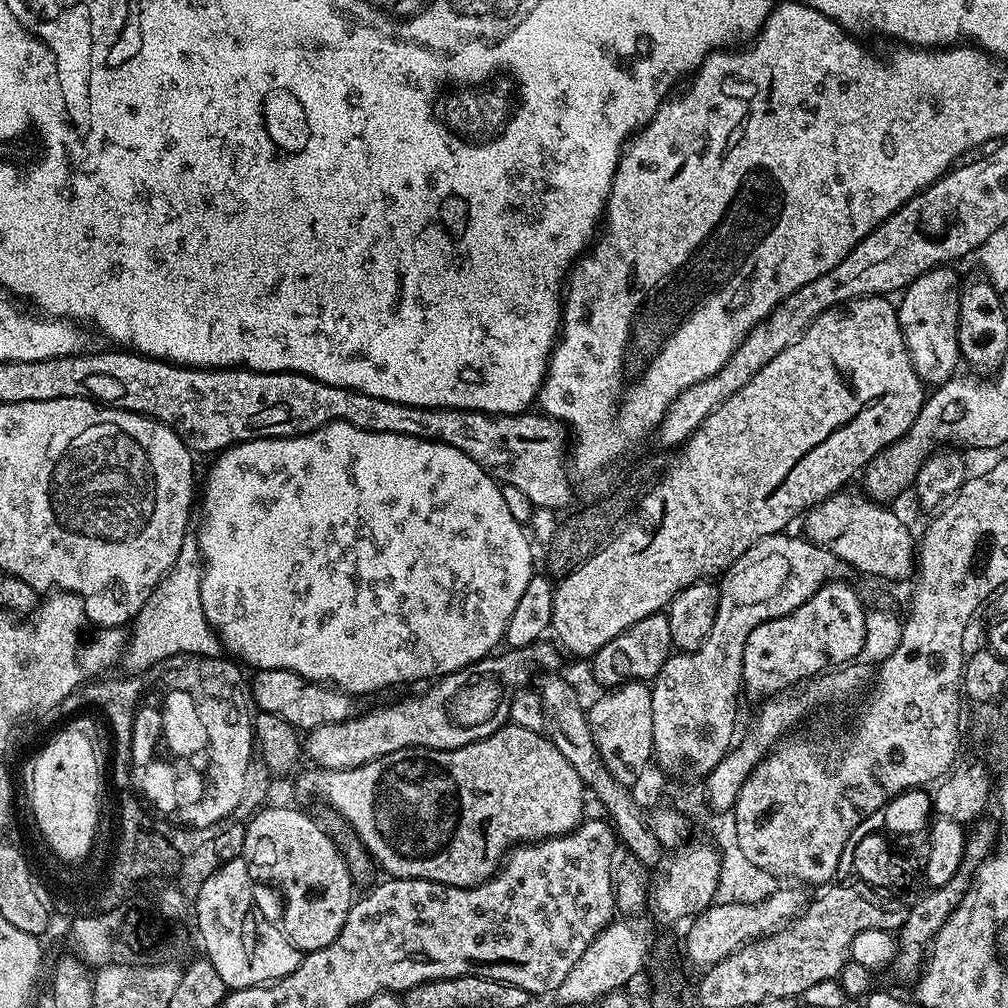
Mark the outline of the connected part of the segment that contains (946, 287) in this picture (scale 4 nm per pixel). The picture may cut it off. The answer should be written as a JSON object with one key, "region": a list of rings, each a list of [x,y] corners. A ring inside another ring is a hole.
{"region":[[[941,266],[932,268],[929,272],[923,272],[918,279],[904,289],[898,300],[896,317],[900,323],[900,329],[904,335],[904,345],[912,359],[914,370],[928,386],[939,386],[951,380],[957,375],[961,367],[960,343],[958,342],[958,314],[960,313],[960,294],[962,280],[956,277],[955,267]]]}

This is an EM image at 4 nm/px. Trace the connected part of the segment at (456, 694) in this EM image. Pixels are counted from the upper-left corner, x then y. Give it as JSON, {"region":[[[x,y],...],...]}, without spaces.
{"region":[[[537,642],[526,648],[502,652],[489,654],[483,660],[467,664],[462,670],[451,672],[449,676],[439,677],[429,687],[433,688],[421,696],[412,696],[397,704],[384,704],[361,716],[360,713],[353,714],[346,722],[332,722],[330,726],[311,729],[302,740],[303,755],[307,759],[309,756],[317,768],[344,770],[374,762],[398,750],[454,750],[494,734],[509,723],[510,693],[527,685],[524,683],[531,678],[532,668],[541,668],[544,674],[555,673],[561,656],[557,645],[552,642]]]}

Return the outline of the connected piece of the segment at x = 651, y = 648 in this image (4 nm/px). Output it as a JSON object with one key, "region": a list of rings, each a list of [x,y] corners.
{"region":[[[655,612],[642,618],[642,622],[634,622],[634,626],[618,634],[618,638],[606,642],[606,646],[602,646],[602,650],[598,650],[596,655],[591,657],[592,676],[604,690],[629,684],[631,680],[651,682],[662,670],[672,651],[668,617],[664,612]]]}

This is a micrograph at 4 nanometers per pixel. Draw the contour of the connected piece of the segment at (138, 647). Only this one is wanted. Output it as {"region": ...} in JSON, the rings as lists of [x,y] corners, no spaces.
{"region":[[[185,538],[174,566],[158,582],[158,586],[146,598],[146,606],[131,621],[132,636],[127,637],[122,653],[122,665],[125,673],[141,674],[175,656],[220,656],[222,645],[216,631],[210,626],[202,610],[202,574],[204,559],[200,553],[200,541]]]}

